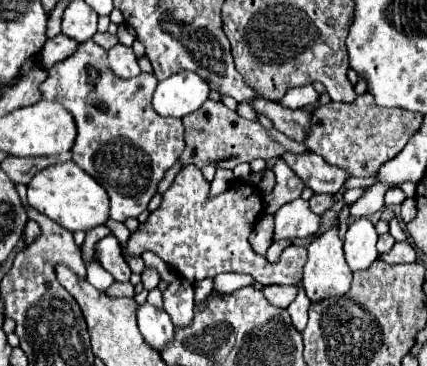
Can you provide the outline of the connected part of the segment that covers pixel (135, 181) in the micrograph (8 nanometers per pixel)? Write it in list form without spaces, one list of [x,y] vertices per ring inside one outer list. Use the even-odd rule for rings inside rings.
[[[84,41],[74,55],[52,65],[48,69],[46,81],[40,85],[42,97],[48,101],[62,103],[76,121],[76,141],[72,147],[72,161],[92,175],[110,197],[110,217],[114,221],[126,221],[128,217],[138,217],[146,211],[150,199],[158,191],[158,183],[164,173],[178,161],[184,151],[184,125],[180,119],[160,117],[152,109],[152,93],[158,85],[154,73],[140,73],[136,79],[120,79],[112,73],[108,65],[108,51],[98,43]]]

